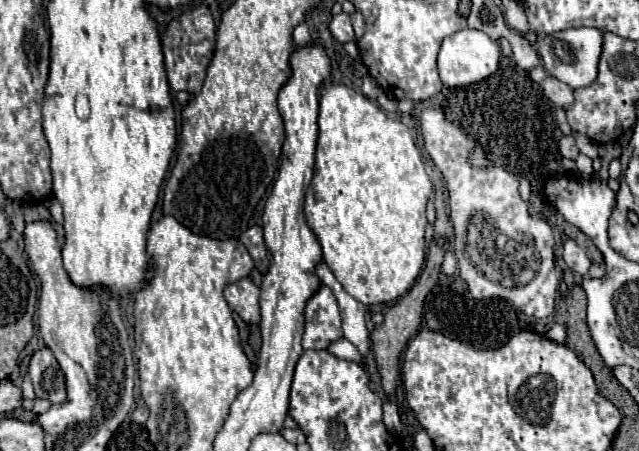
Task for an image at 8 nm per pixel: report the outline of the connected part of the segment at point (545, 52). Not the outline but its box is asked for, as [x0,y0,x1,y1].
[538,27,604,89]

